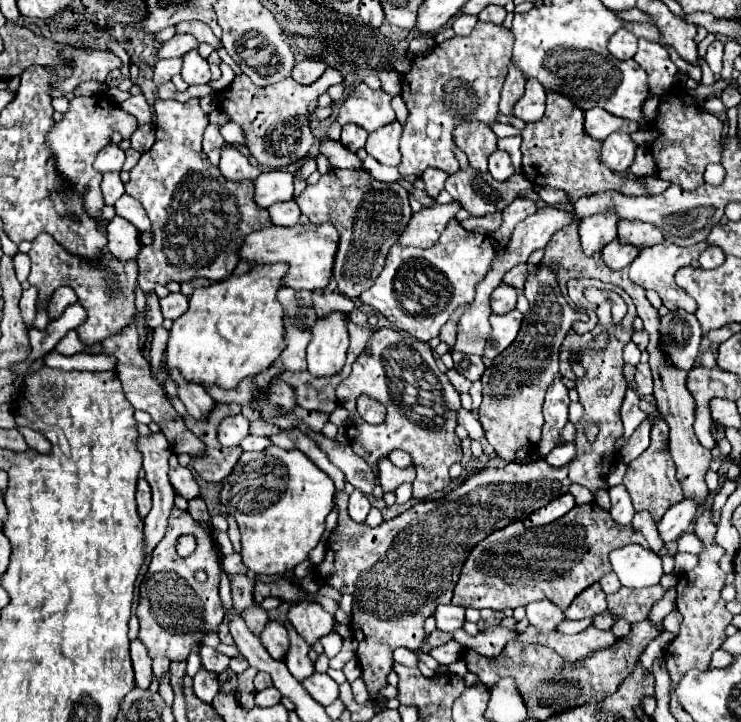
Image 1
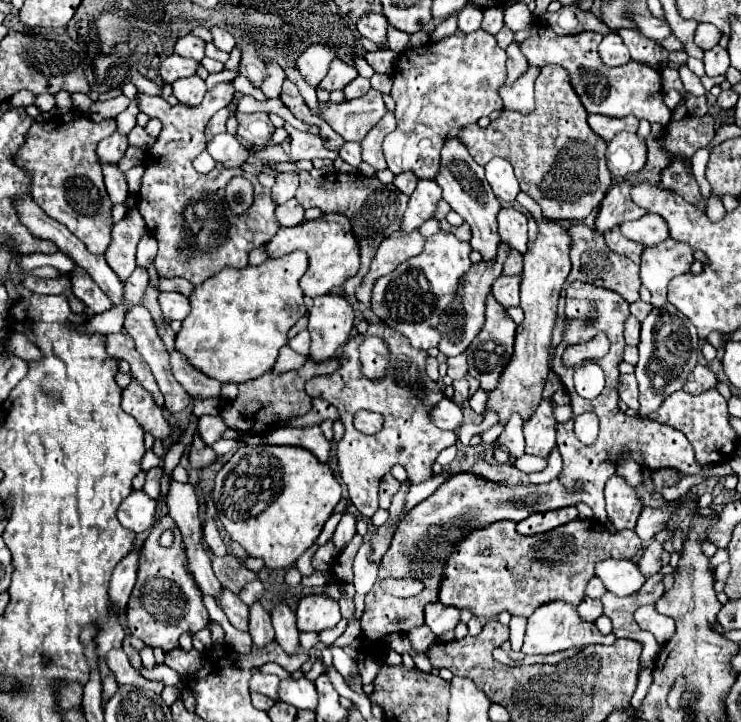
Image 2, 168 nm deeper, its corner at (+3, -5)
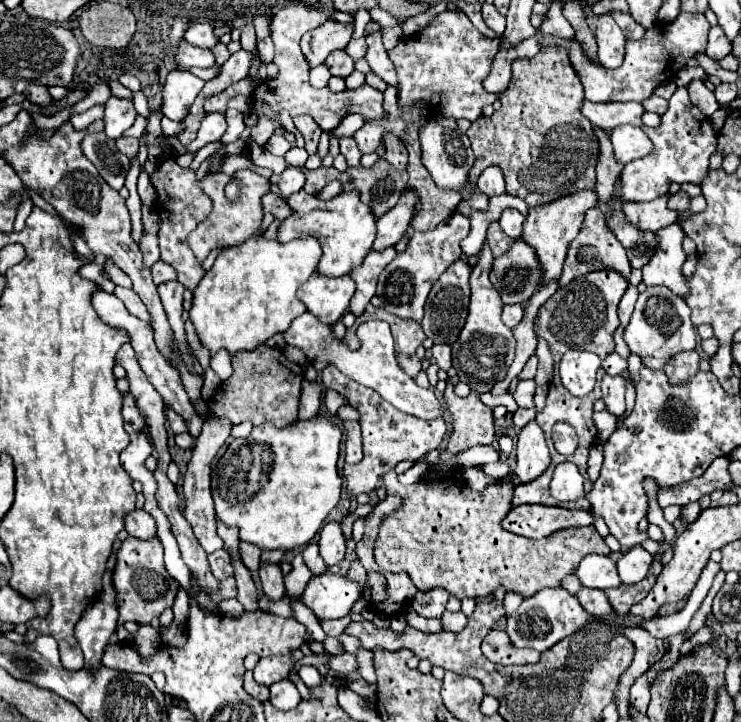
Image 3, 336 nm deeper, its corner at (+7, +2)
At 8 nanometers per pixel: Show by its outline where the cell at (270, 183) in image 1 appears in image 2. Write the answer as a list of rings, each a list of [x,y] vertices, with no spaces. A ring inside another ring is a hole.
[[[279,173],[275,177],[275,185],[271,187],[271,197],[277,205],[281,205],[295,197],[297,187],[299,187],[299,177],[295,173]]]

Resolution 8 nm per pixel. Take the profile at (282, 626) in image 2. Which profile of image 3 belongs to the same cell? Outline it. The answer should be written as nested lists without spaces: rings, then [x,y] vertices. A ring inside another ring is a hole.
[[[261,562],[259,568],[259,576],[261,576],[261,584],[263,584],[263,592],[265,596],[279,600],[283,598],[283,574],[279,564],[271,564],[271,562]]]

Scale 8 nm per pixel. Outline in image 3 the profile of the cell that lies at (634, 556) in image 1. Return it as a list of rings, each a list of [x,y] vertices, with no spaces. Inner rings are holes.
[[[585,556],[579,566],[575,576],[579,578],[581,586],[585,588],[597,588],[597,590],[607,590],[607,588],[615,588],[621,584],[619,576],[617,576],[617,566],[615,560],[609,556]]]

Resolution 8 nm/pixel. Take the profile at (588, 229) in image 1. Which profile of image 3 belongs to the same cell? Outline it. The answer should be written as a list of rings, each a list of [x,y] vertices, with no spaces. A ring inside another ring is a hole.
[[[677,88],[669,100],[669,110],[661,116],[659,128],[645,128],[645,134],[655,144],[655,150],[641,158],[625,164],[621,172],[621,196],[625,202],[645,202],[659,198],[669,192],[669,184],[693,182],[701,184],[709,170],[709,156],[717,148],[717,132],[711,126],[711,120],[689,102],[687,88]]]

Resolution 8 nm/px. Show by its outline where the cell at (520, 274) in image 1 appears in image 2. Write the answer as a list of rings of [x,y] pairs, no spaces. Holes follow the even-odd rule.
[[[511,251],[503,265],[503,275],[521,275],[521,269],[523,269],[523,255],[517,251]]]

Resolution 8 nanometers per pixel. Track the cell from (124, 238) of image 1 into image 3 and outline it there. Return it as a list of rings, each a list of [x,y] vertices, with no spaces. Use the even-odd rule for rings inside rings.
[[[107,260],[107,264],[105,264],[105,270],[107,270],[107,274],[111,276],[111,280],[115,282],[116,286],[121,286],[123,288],[131,288],[132,287],[132,282],[125,274],[125,272],[121,272],[115,264],[113,264],[113,260]]]

